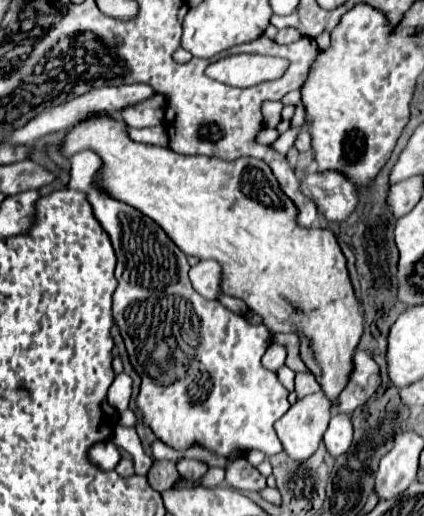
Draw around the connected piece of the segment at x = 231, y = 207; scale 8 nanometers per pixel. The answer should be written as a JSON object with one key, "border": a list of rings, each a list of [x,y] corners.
{"border":[[[97,116],[73,126],[65,136],[61,154],[71,158],[77,150],[91,148],[101,154],[105,170],[101,170],[101,186],[153,218],[169,238],[187,254],[201,260],[217,260],[223,266],[225,282],[223,294],[241,298],[255,314],[263,318],[263,324],[273,332],[293,332],[299,336],[299,354],[309,372],[321,384],[325,396],[337,406],[339,394],[345,390],[353,372],[353,354],[363,334],[363,312],[355,298],[353,284],[349,280],[347,260],[337,244],[337,236],[327,228],[305,228],[297,222],[297,206],[279,188],[271,168],[257,158],[221,160],[209,156],[183,156],[169,148],[137,144],[129,140],[127,126],[121,120]]]}

